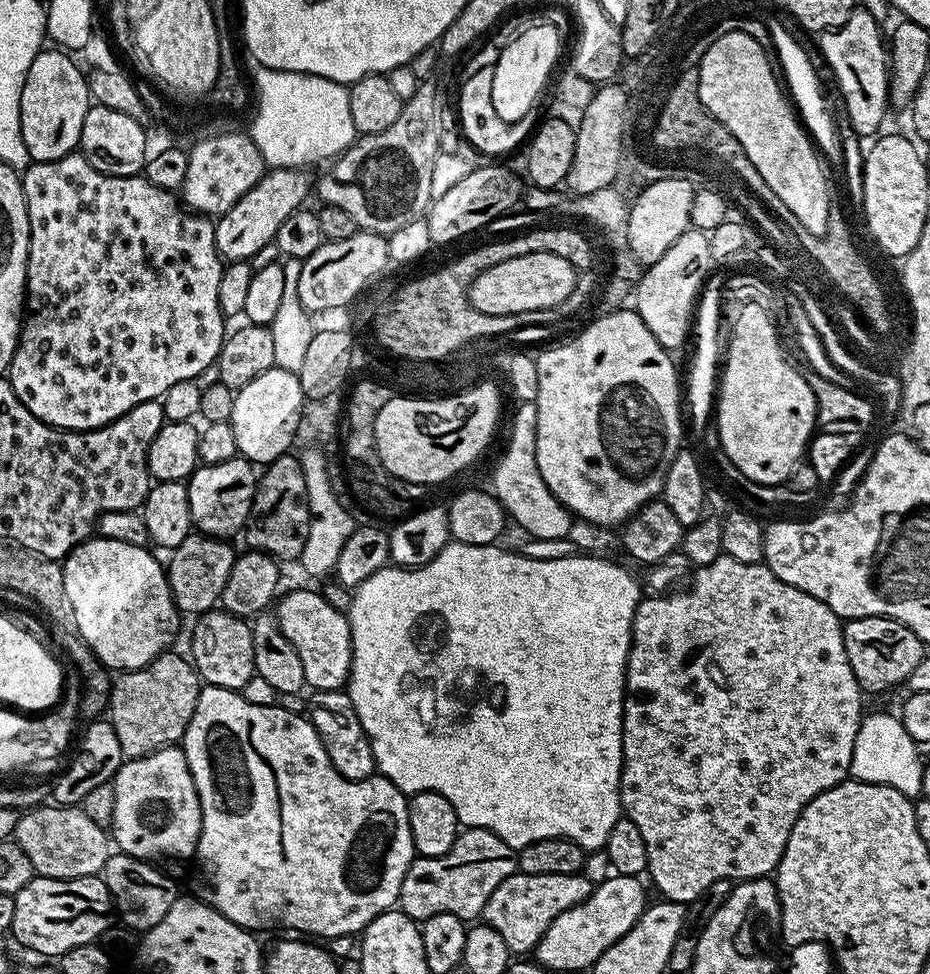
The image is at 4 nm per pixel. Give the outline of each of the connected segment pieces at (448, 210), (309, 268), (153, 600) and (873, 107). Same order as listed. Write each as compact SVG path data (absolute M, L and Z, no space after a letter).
M488 162L485 168L473 167L470 172L456 186L451 186L446 194L433 199L426 219L430 238L433 245L448 244L459 236L468 236L479 228L487 226L491 220L499 218L503 212L511 210L515 204L519 205L522 200L522 187L520 180L508 168L499 168L499 163Z
M359 230L353 237L342 238L341 241L329 240L302 261L298 298L310 314L335 307L348 308L351 300L389 264L387 239L377 232Z
M89 538L73 548L62 561L66 598L70 598L75 631L110 670L146 666L155 656L171 649L172 639L180 629L182 613L172 597L165 565L161 561L159 564L148 551L147 547L130 546L130 542Z
M857 6L843 26L819 33L818 40L829 70L836 75L836 84L840 87L840 96L844 99L844 108L848 111L853 130L860 136L875 137L881 131L879 128L884 115L890 112L888 54L882 27L874 20L870 10Z

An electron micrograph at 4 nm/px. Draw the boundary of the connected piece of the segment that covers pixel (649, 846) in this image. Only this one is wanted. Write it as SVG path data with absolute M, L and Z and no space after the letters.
M721 554L718 558L714 558L714 562L710 562L701 568L696 568L690 577L690 583L683 590L670 592L666 596L649 595L647 598L641 599L634 614L634 622L632 623L632 645L628 651L628 669L624 675L624 733L622 734L624 765L620 771L620 807L623 815L627 817L627 819L632 820L634 826L638 826L638 831L642 834L642 842L646 842L646 858L648 859L647 875L649 877L652 876L653 882L656 883L657 890L661 892L659 895L663 897L663 899L673 900L675 904L687 906L692 903L694 898L698 898L698 894L702 894L707 888L714 886L714 882L718 882L719 880L730 880L733 882L759 880L761 878L771 877L773 873L775 873L777 866L780 864L782 854L784 853L786 842L790 838L790 830L794 830L794 822L798 818L798 814L802 814L804 807L808 805L815 796L822 794L826 790L830 790L835 784L840 784L843 780L849 779L852 771L854 742L858 738L858 730L860 729L862 719L860 696L862 697L860 683L858 682L858 678L854 678L854 670L850 670L850 658L846 658L844 630L840 617L834 614L834 610L830 610L830 606L818 602L818 598L814 598L810 594L806 594L802 590L798 590L794 586L782 582L769 570L767 564L763 562L747 564L746 562L738 562L738 558L730 558L729 556Z

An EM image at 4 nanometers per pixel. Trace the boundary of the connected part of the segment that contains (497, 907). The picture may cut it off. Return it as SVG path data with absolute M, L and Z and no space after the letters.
M517 870L510 878L506 878L506 882L502 882L502 886L498 886L498 890L494 890L494 894L490 894L482 913L482 920L494 930L498 930L498 934L502 934L502 942L506 942L506 946L511 952L528 954L536 948L542 934L546 934L546 930L552 925L554 918L558 918L558 914L581 904L591 894L593 887L594 885L579 872L574 874L526 874Z

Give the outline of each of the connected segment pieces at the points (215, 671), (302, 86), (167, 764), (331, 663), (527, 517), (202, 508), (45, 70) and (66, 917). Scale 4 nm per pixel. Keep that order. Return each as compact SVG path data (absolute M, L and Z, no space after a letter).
M223 610L203 613L194 626L194 650L191 661L196 665L196 672L204 684L243 690L246 682L250 682L250 678L256 675L251 623Z
M257 67L256 71L256 84L254 80L254 88L260 91L260 109L256 112L256 117L252 120L252 129L250 129L250 135L253 142L258 146L258 150L262 154L265 165L269 169L274 168L303 168L307 169L308 164L316 164L319 160L325 160L325 162L331 161L333 158L340 155L340 153L346 151L352 143L357 139L358 133L354 126L354 121L350 119L350 102L348 101L348 88L342 84L336 84L332 80L327 80L321 76L307 76L304 72L279 72L273 68Z
M169 746L145 756L125 759L111 783L114 786L114 818L110 836L123 855L136 856L139 860L149 862L191 861L195 857L202 826L202 810L183 747Z
M296 588L283 596L284 593L275 601L274 615L282 634L290 638L290 646L294 646L298 658L302 658L305 685L317 692L341 691L352 669L352 635L347 615L330 606L319 591Z
M532 402L519 405L516 417L512 420L512 433L508 436L508 445L492 472L491 491L496 501L504 508L507 519L512 520L531 539L542 538L565 539L574 523L574 517L568 507L553 494L550 486L542 478L536 461L536 406Z
M237 458L217 464L201 463L186 481L195 531L217 538L232 538L235 532L237 535L252 512L257 479L258 472L251 460Z
M41 50L34 58L34 62L30 62L30 70L24 75L24 85L22 86L22 94L20 95L20 129L22 130L22 138L26 142L26 150L29 157L33 161L39 162L42 160L57 160L63 156L75 153L77 151L80 135L82 134L82 122L86 122L86 114L90 107L90 93L88 90L88 82L85 73L80 73L80 68L71 60L69 53L64 50L52 50L56 52L48 52Z
M33 875L31 882L22 886L22 890L16 893L15 898L11 939L16 939L22 947L29 948L30 951L37 952L40 956L59 958L63 952L74 946L99 941L100 935L114 922L112 895L109 894L100 876L59 880Z

